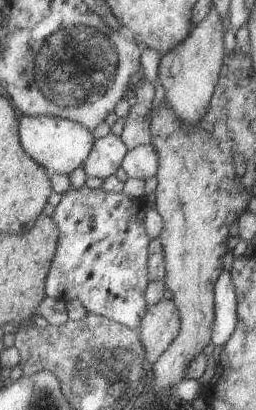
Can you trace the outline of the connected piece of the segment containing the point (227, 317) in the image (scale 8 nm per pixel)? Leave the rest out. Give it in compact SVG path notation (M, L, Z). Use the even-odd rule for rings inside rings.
M224 271L215 284L215 319L211 343L223 347L233 335L238 322L237 294L230 273Z

